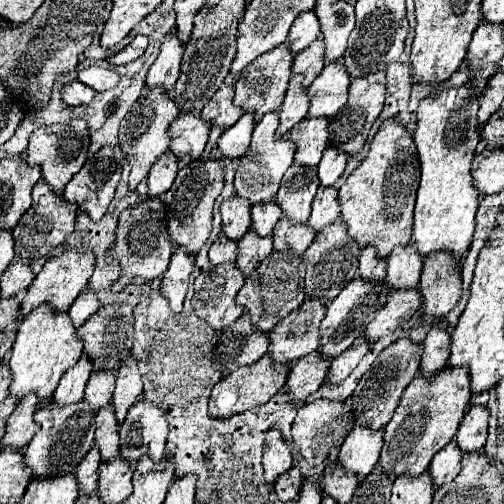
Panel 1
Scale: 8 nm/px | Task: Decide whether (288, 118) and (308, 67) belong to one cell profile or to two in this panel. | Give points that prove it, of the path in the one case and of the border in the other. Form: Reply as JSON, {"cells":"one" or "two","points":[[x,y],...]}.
{"cells":"two","points":[[291,75],[301,75],[303,87],[307,89]]}

